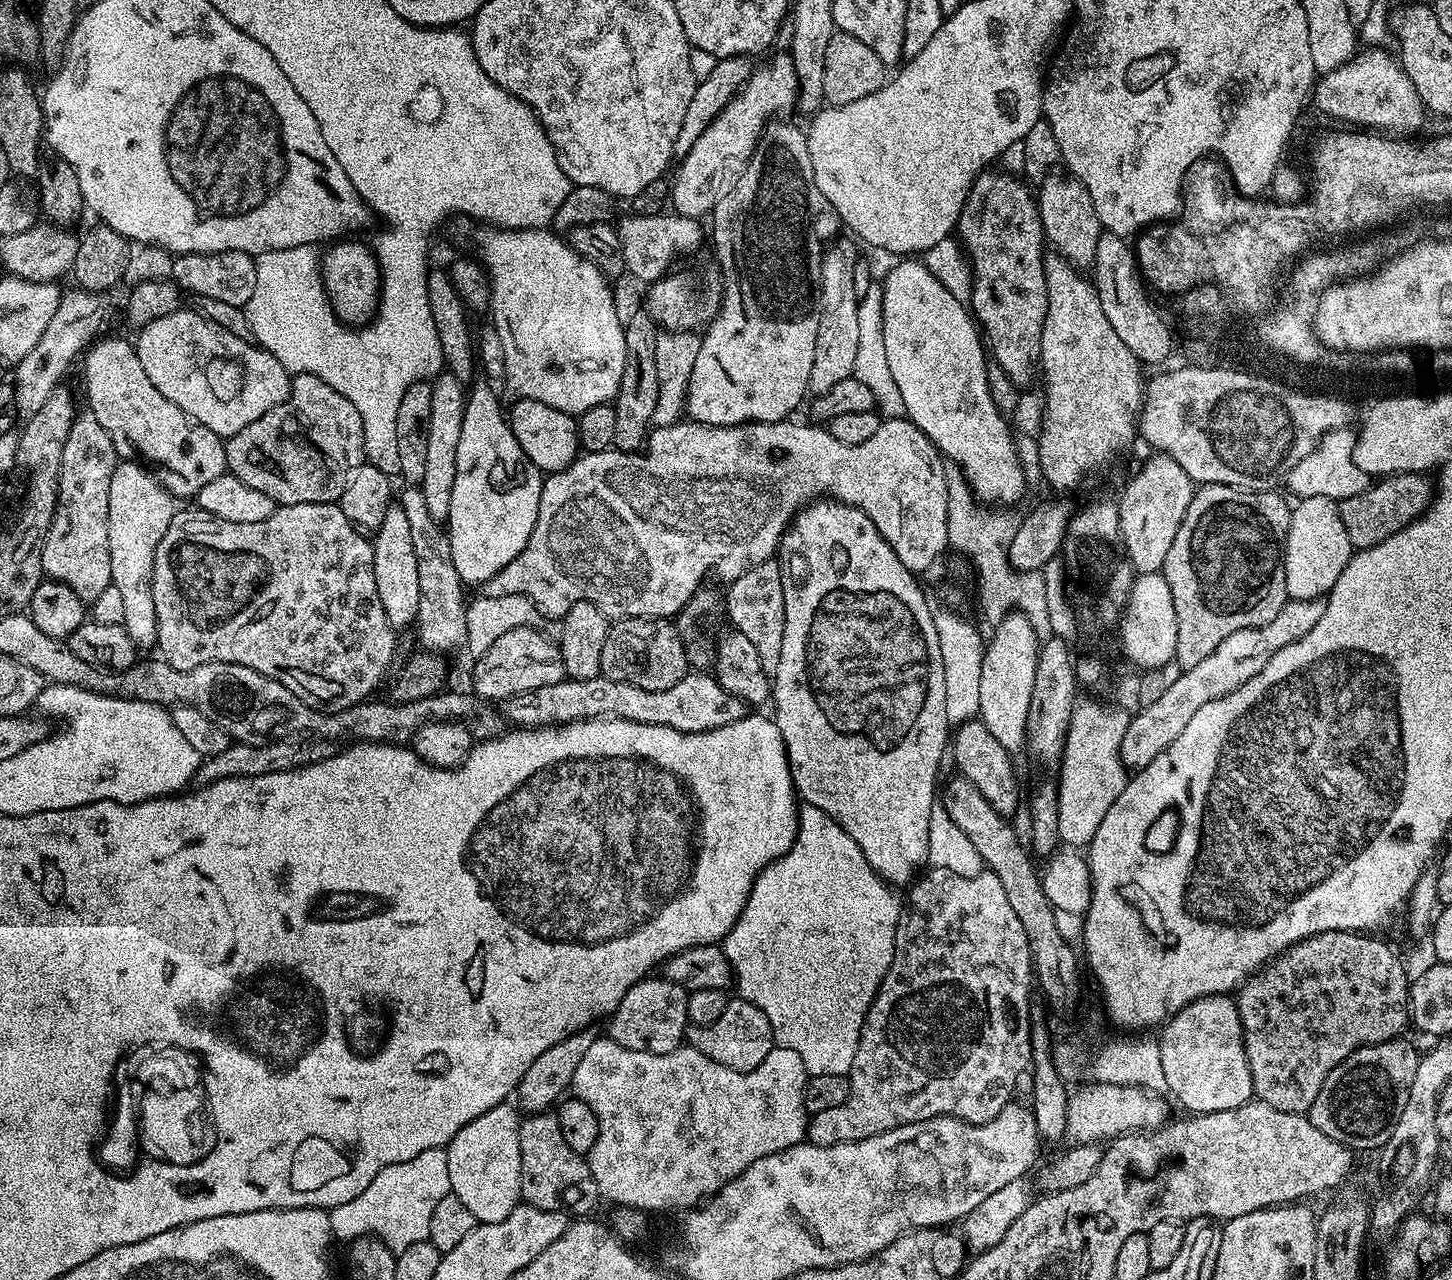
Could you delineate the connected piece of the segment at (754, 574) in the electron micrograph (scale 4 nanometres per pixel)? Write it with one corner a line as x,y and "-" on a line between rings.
775,559
762,562
746,574
742,574
738,579
731,581
727,585
728,596
726,592
726,616
732,619
731,627
746,634
750,638
751,645
755,647
758,653
759,661
762,664
762,670
768,674
774,674
778,670
778,658
782,658
782,630
784,629
784,578
781,565

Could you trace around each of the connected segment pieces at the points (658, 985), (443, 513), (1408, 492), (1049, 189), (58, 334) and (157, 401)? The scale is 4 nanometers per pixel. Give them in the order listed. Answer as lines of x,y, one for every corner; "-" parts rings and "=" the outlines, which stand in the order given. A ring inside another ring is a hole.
652,974
640,980
618,1002
607,1021
607,1039
626,1046
626,1050
642,1050
650,1054
670,1054
670,1050
685,1043
688,1022
688,991
678,982
670,982
663,975
=
445,370
431,381
430,430
426,438
426,474
419,488
426,494
430,518
444,522
450,514
450,494
454,494
454,474
458,462
458,437
462,435
462,414
466,399
465,385
457,376
=
1398,472
1394,476
1377,479
1375,482
1369,483
1366,490
1339,501
1342,526
1346,526
1346,538
1350,538
1353,549
1359,550
1370,546
1378,546
1378,542
1390,538
1390,534
1402,530
1411,520
1420,517
1428,509
1428,505
1432,503
1434,495
1433,481
1431,479
1427,480
1428,478
1427,475
1418,472
=
1057,174
1049,175
1048,179
1038,188
1040,217
1047,241
1058,247
1067,259
1081,270
1091,269
1094,256
1098,250
1098,238
1102,231
1100,219
1094,210
1094,202
1081,180
1067,178
1063,180
=
65,291
61,295
58,310
54,310
54,318
50,318
42,338
38,338
38,346
34,346
34,350
30,350
30,354
26,354
15,365
16,403
25,417
33,416
35,412
42,410
49,396
61,387
60,379
67,374
72,359
76,355
79,357
89,347
97,335
95,332
104,324
104,315
108,312
109,293
75,291
=
116,336
97,339
87,349
83,360
87,407
94,418
98,418
101,426
112,435
117,449
124,450
132,444
137,457
145,456
140,458
155,469
160,483
172,497
195,498
202,486
225,475
228,466
225,437
214,434
214,430
206,430
202,422
190,418
174,406
170,398
162,398
158,386
154,386
146,370
142,370
142,362
138,362
136,349
129,341
127,344

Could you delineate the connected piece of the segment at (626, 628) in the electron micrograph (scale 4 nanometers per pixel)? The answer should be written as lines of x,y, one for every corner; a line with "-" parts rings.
628,617
615,621
607,632
603,642
600,667
601,675
612,681
630,682
644,690
666,690
686,676
690,665
685,653
684,643
676,630
675,623
667,617

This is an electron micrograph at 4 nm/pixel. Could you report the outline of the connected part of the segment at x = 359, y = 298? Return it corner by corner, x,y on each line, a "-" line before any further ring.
344,238
333,243
319,261
320,277
328,292
332,311
341,322
349,326
363,326
371,321
376,305
380,303
380,264
371,247
359,244
356,238

